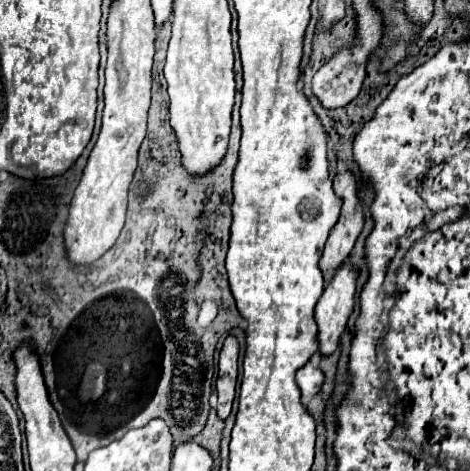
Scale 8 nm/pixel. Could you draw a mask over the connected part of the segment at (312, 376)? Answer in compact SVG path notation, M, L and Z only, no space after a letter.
M307 363L305 367L301 367L297 371L297 385L305 399L311 399L313 395L317 395L321 391L323 379L325 379L325 375L315 363Z

